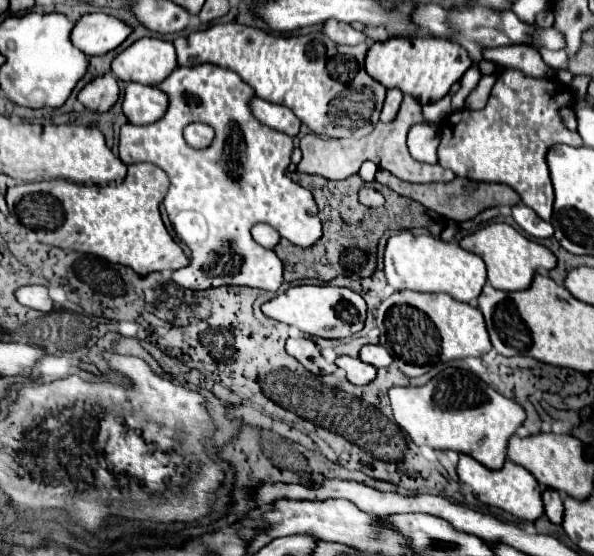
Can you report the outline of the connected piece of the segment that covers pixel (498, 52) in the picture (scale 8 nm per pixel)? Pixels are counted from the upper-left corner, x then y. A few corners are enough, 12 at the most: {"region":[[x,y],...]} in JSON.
{"region":[[531,45],[483,49],[483,59],[531,77],[555,77]]}

